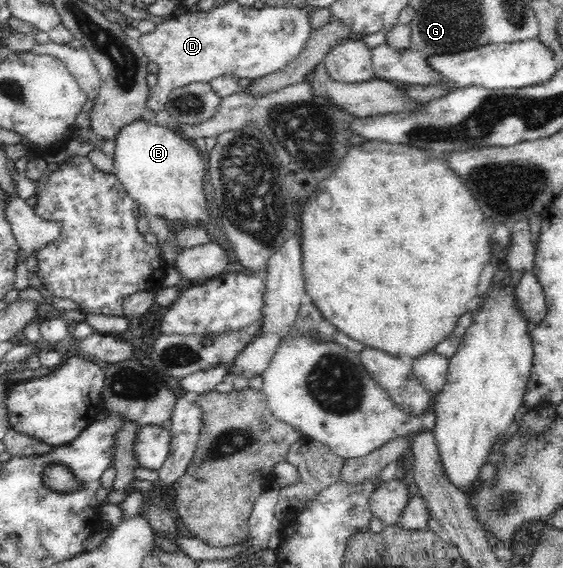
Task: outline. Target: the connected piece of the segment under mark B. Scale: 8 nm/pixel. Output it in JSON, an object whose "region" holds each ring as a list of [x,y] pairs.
{"region":[[[142,119],[123,127],[116,139],[115,175],[128,196],[147,209],[146,214],[166,219],[176,228],[187,223],[211,223],[203,188],[206,169],[194,144],[181,138],[173,129],[146,123]]]}

